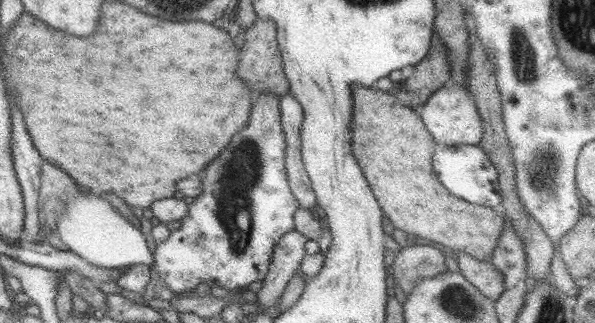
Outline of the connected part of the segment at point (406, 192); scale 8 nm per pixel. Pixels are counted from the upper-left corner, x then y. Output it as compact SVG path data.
M352 84L351 92L354 107L351 125L352 153L392 225L408 234L412 233L420 242L433 243L446 251L464 252L480 261L490 262L506 221L501 209L468 203L452 195L442 185L430 163L438 144L422 122L418 110L401 104L394 93L389 91Z

